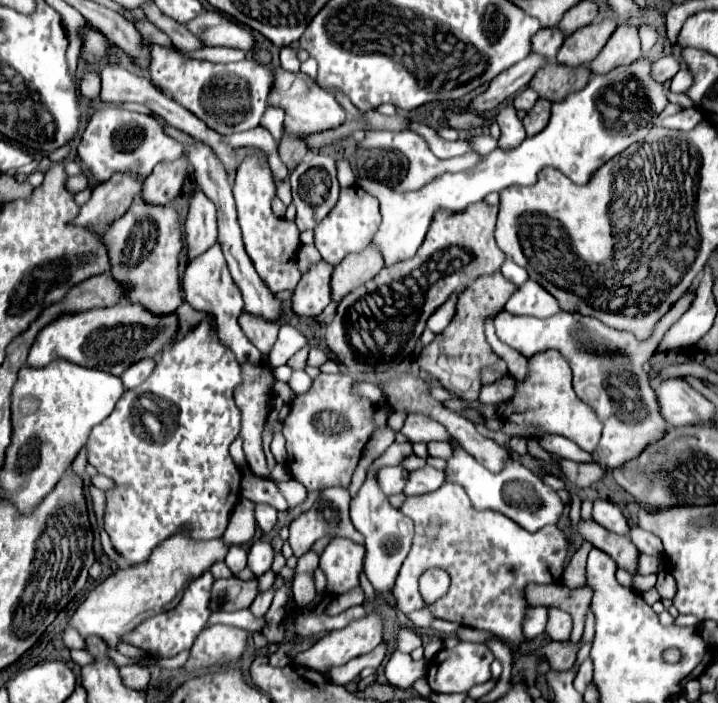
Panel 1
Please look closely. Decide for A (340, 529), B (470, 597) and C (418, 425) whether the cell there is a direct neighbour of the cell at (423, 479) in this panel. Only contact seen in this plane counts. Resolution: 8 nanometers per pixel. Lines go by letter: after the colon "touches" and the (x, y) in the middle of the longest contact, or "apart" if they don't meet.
A: apart
B: touches (425, 492)
C: apart

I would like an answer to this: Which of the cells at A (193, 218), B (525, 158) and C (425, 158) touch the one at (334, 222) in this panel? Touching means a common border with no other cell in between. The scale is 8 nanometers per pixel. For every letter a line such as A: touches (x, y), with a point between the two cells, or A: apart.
A: apart
B: touches (378, 207)
C: apart

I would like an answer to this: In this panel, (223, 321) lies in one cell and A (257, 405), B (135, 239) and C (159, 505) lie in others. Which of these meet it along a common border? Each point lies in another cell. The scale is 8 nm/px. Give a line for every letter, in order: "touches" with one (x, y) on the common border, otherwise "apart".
A: touches (251, 363)
B: touches (182, 291)
C: touches (221, 339)

